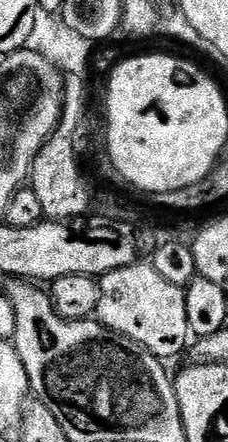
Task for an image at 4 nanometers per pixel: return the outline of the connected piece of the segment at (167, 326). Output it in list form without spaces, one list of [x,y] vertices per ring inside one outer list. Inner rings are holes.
[[[137,261],[129,267],[114,269],[99,276],[98,282],[100,296],[94,315],[102,326],[142,345],[161,361],[169,361],[183,351],[185,354],[190,343],[185,288],[170,285],[170,281],[160,276],[158,269],[154,269],[148,261]]]

